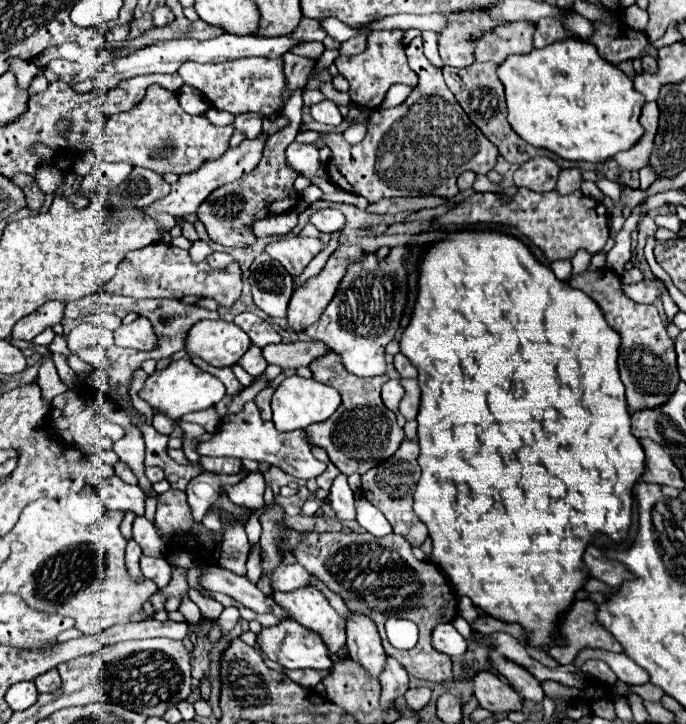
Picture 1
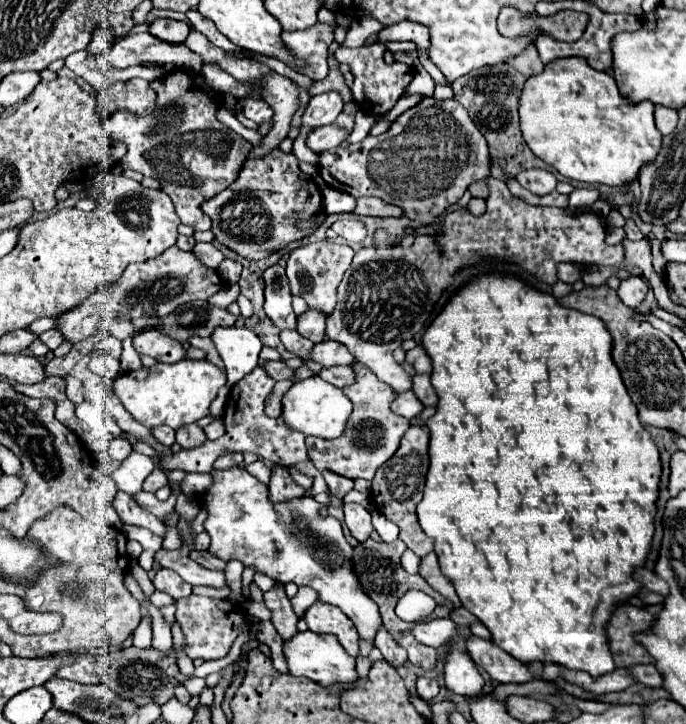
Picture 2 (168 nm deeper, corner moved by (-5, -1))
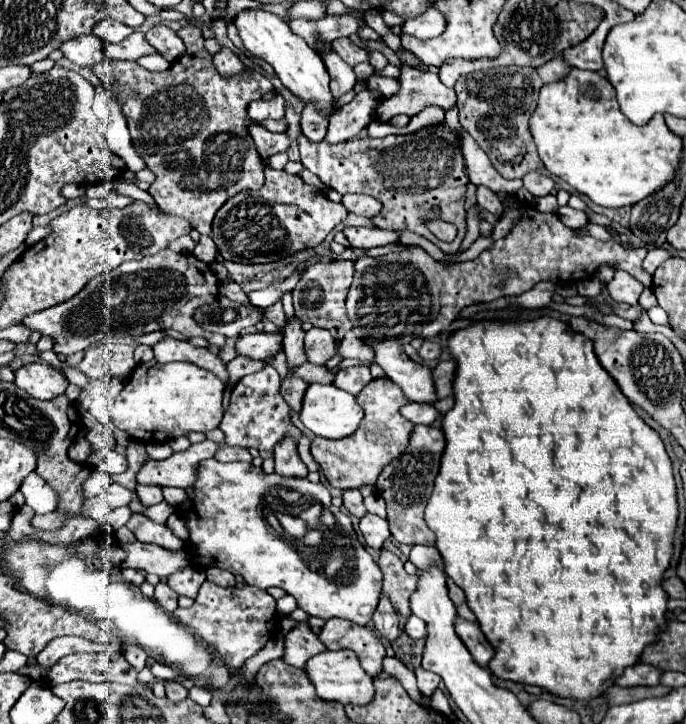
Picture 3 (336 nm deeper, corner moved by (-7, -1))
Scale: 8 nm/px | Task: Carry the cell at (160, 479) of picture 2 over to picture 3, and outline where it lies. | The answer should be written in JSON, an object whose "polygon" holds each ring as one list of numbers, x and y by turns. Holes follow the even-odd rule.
{"polygon":[[138,485,136,493,140,497,140,503,144,507,150,507,154,503,162,501,162,487,154,487,154,485]]}

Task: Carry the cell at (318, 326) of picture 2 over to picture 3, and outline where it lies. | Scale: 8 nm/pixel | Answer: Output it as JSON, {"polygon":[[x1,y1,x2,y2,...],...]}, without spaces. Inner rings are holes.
{"polygon":[[312,327,310,331,306,331,304,347,306,348,305,352,308,361,314,363,314,365,324,365,326,359,330,359,332,355,336,355,336,341,334,341,334,337,332,337,328,331,324,331,324,329]]}

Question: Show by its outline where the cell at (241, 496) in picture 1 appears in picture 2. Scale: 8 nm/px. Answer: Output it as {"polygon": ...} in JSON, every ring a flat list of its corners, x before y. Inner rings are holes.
{"polygon":[[258,459,258,461,254,461,254,463,250,463,250,465,246,465,246,471,250,471,256,479,260,479,262,483,268,483,268,479,270,479,270,467,262,461,262,459]]}

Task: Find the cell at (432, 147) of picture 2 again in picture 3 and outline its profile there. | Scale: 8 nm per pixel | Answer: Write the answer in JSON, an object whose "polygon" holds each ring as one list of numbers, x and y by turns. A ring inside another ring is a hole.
{"polygon":[[448,123,432,125,428,129,418,129,418,131,408,133,408,135,388,135,382,139,366,137,366,139,352,139,352,141,338,143,338,145,328,145,326,141,312,143,302,133,298,135,298,149,300,149,302,165,308,171,312,171,314,175,318,175,324,185,328,185,330,189,336,189,342,195,362,193,362,195,376,197,382,203,380,215,372,219,376,227,388,229,388,231,408,229,412,233,418,233,422,237,430,239,444,253,456,253,464,235,466,235,464,193,466,193,466,185,470,183,470,179,466,177,466,165,464,165,464,155,462,155,460,143,462,143,462,139,460,139,458,131,454,131],[428,219,442,219,442,221,456,225,456,229,458,229,456,239,452,243,440,241,434,233,430,233,430,229,426,225]]}

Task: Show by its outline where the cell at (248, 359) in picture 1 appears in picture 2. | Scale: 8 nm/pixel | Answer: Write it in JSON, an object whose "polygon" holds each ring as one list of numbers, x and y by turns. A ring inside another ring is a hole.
{"polygon":[[270,361,264,365,264,369,270,371,270,377,274,377,274,381,282,381,282,379,296,381,296,371,290,369,284,361]]}

